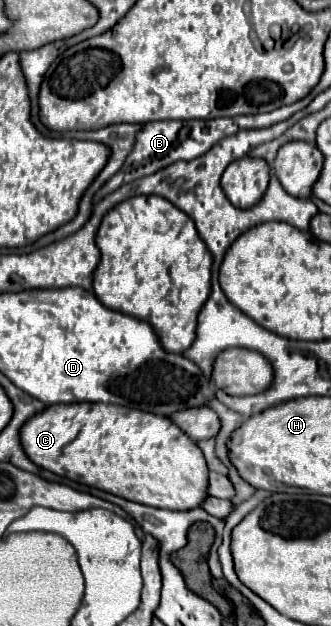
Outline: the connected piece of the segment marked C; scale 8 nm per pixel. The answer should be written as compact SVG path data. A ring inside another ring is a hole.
M73 402L53 404L31 416L19 432L21 448L37 466L75 480L79 484L105 490L131 502L167 510L189 510L201 506L205 498L205 480L209 470L199 446L189 440L165 416L155 416L137 408L105 404L105 402Z

